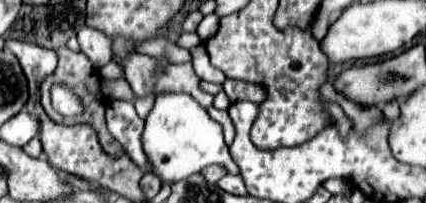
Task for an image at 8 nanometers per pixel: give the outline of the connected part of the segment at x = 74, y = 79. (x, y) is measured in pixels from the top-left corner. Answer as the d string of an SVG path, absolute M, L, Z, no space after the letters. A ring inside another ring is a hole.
M62 47L62 49L58 51L58 67L56 67L54 75L50 75L50 77L44 79L44 83L40 85L40 93L42 93L42 107L44 107L44 111L48 113L48 117L50 117L52 121L62 123L62 125L88 123L88 125L92 125L92 127L96 129L96 133L98 133L98 137L100 137L100 143L104 145L104 149L106 149L110 155L116 157L116 155L122 153L120 143L118 143L118 141L108 133L108 129L106 129L104 105L102 105L102 93L100 93L100 75L98 75L98 71L90 65L90 61L88 61L86 55L82 55L82 53L74 53L74 51L70 51L68 47ZM54 83L70 83L70 89L74 89L74 93L78 95L78 99L80 99L82 105L84 105L84 113L82 113L80 117L62 117L60 113L54 111L54 107L52 107L52 103L50 103L50 99L48 99L48 95L50 95L50 87L52 87Z

